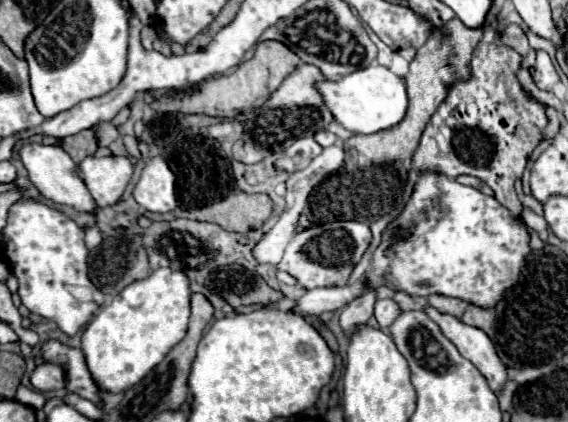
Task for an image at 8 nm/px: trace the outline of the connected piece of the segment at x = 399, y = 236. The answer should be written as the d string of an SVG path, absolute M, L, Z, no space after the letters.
M426 172L420 174L404 212L384 230L382 244L372 256L372 268L364 276L372 276L372 284L376 284L376 288L382 286L384 278L390 288L404 290L412 296L444 294L462 298L470 304L480 304L482 308L492 308L500 296L516 284L516 276L520 274L520 268L524 268L524 260L530 252L528 240L530 236L526 226L520 224L518 218L510 216L494 196L486 196L472 186L458 184L444 174Z

